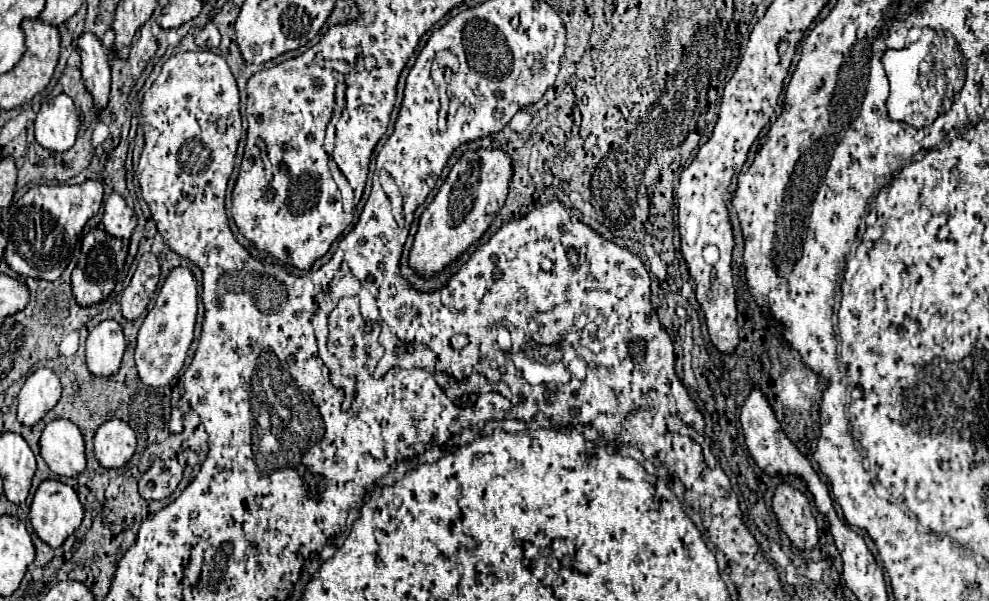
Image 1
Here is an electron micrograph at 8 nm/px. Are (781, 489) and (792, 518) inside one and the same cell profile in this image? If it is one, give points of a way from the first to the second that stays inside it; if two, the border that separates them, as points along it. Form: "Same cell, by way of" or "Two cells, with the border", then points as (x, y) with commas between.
Same cell, by way of (785, 513)

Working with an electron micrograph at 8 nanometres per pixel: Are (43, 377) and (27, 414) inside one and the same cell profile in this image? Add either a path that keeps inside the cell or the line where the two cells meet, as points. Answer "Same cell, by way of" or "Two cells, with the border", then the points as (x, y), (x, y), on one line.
Same cell, by way of (35, 396)

